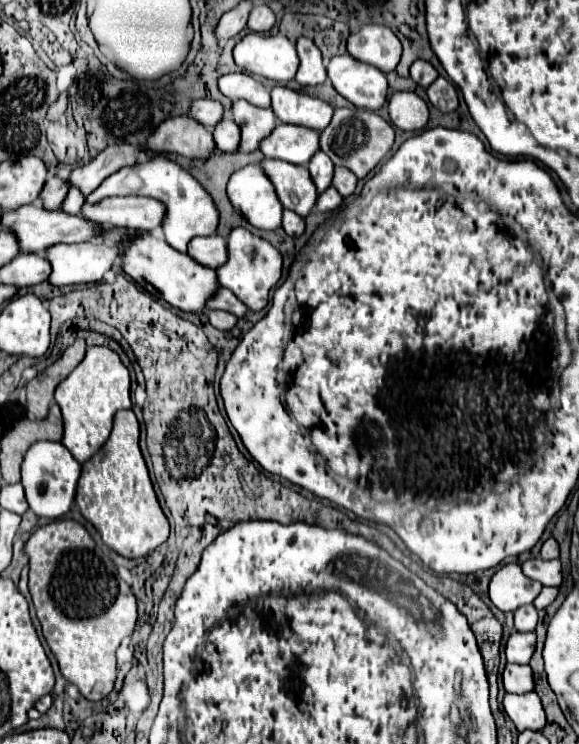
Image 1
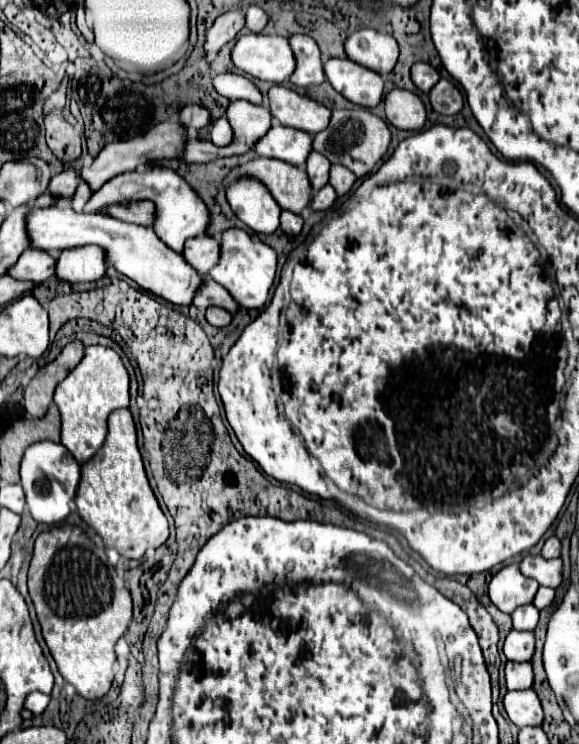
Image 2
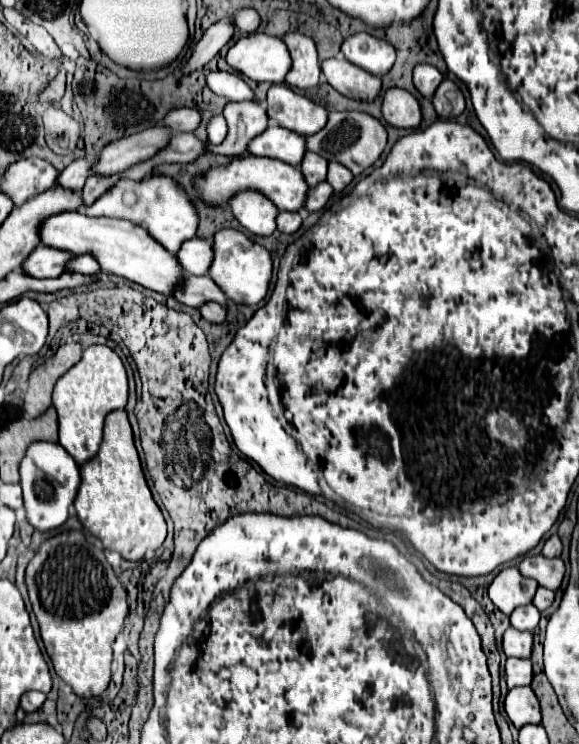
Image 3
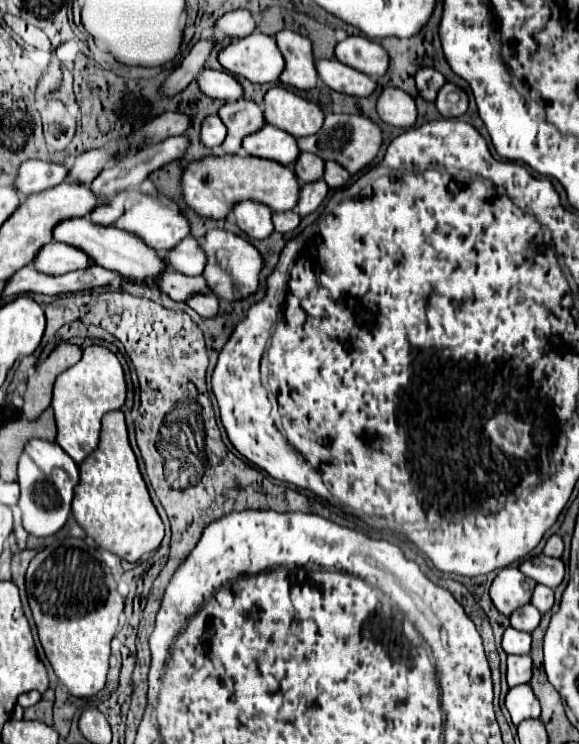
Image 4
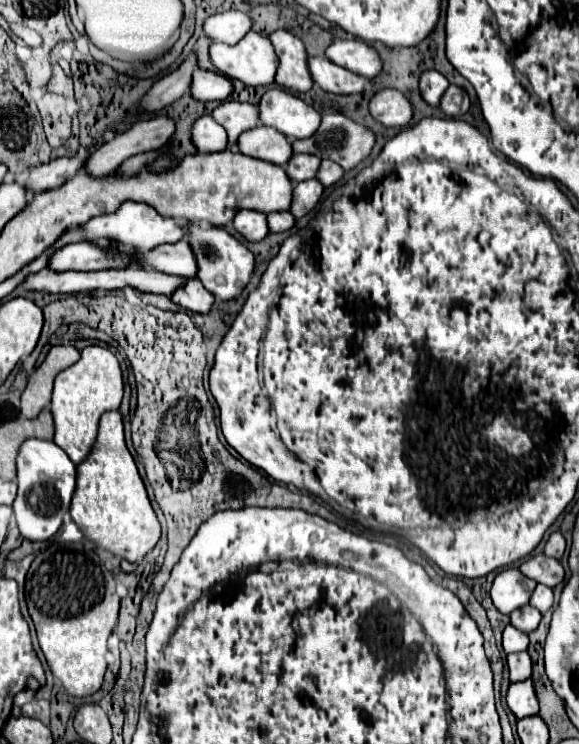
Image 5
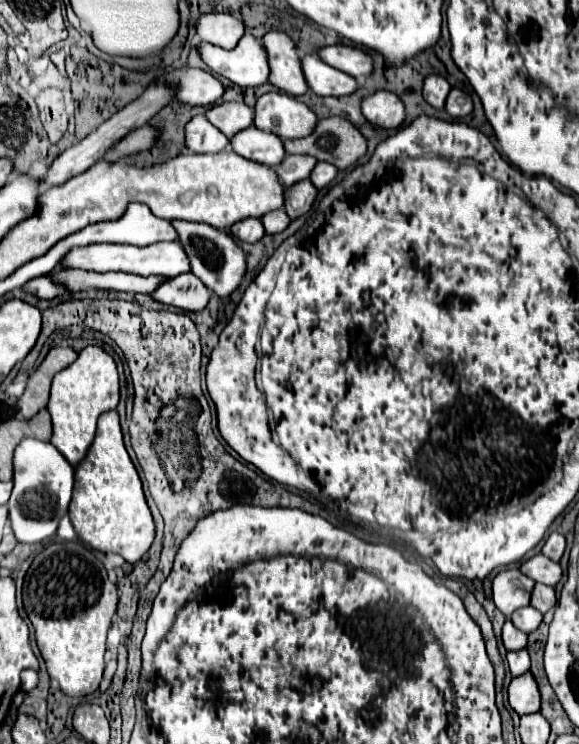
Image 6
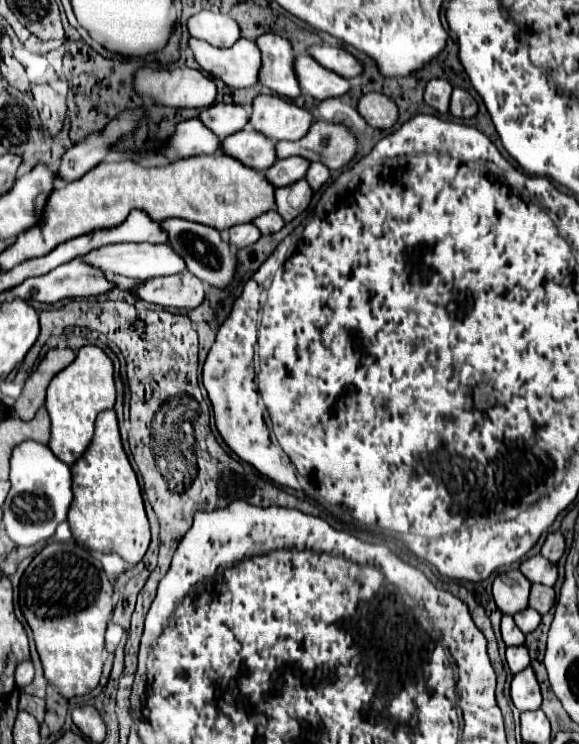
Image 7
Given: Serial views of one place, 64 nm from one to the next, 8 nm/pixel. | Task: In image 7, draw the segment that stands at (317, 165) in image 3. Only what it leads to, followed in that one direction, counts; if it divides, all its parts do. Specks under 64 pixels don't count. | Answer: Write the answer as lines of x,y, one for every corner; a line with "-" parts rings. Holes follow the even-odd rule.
290,156
284,160
278,160
272,168
266,170
266,178
276,186
288,186
294,184
298,180
302,180
306,176
306,170
310,166
310,160
302,158
302,156

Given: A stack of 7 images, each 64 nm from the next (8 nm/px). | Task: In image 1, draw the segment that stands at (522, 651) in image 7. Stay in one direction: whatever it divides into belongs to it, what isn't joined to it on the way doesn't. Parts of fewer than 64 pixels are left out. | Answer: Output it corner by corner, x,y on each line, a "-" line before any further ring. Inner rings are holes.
506,664
502,672
502,680
504,680
504,690
510,694
526,694
534,690
534,678
530,666

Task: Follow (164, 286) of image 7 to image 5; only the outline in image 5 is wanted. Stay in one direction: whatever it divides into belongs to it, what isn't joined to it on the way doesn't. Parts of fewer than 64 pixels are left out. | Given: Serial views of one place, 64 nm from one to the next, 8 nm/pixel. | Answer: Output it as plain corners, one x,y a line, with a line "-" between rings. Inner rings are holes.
188,278
190,282
180,288
176,294
172,294
172,302
192,310
192,312
200,312
200,314
208,314
212,304
214,304
214,296
202,286
202,282
198,282
198,278

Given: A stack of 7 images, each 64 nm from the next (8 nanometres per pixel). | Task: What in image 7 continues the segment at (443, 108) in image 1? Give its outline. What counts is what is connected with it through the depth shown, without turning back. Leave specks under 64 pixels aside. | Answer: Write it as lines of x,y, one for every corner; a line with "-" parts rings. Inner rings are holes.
454,88
450,98
450,114
456,118
470,118
478,112
476,100
462,88

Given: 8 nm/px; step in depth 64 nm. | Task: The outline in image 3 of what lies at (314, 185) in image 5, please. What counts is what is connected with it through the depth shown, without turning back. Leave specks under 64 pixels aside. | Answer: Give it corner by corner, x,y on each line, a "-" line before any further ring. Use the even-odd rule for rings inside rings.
322,182
322,184
318,184
316,188
312,188
310,192
308,192
308,198
306,198
306,210
308,212
316,212
316,210
320,210
320,208
324,208
326,206
326,202
330,200
330,196
332,196
332,186
328,184
328,182

